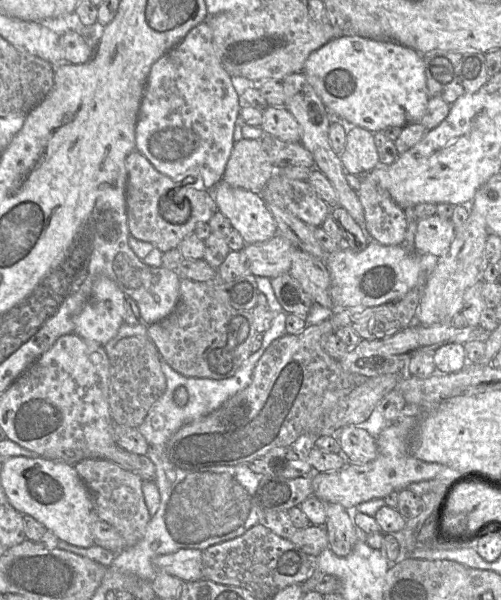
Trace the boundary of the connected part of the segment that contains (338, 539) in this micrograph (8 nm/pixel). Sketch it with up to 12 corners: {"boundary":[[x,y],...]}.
{"boundary":[[327,503],[329,547],[347,556],[359,540],[349,512]]}

